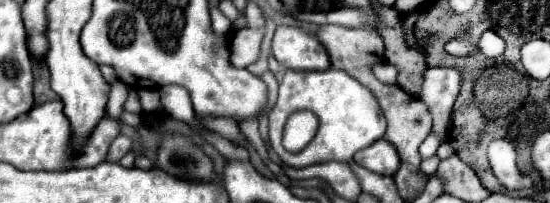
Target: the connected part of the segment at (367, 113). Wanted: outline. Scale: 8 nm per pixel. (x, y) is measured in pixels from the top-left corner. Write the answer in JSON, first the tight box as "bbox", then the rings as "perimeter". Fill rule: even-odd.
{"bbox":[269,70,385,168],"perimeter":[[[287,70],[281,84],[279,84],[279,98],[273,110],[269,112],[269,138],[273,150],[279,158],[293,168],[305,168],[311,164],[321,162],[349,162],[353,154],[361,148],[367,148],[375,140],[383,138],[385,134],[385,116],[373,98],[371,90],[355,82],[343,70],[323,70],[323,72],[295,72]],[[295,110],[311,110],[319,118],[319,132],[317,136],[296,154],[290,153],[282,145],[283,124],[287,114]],[[327,158],[327,160],[323,160]]]}

